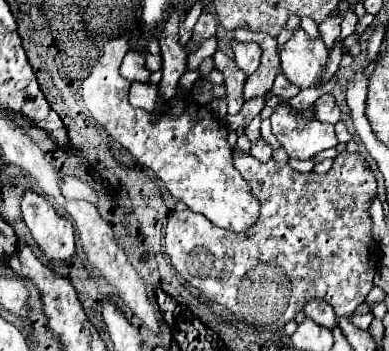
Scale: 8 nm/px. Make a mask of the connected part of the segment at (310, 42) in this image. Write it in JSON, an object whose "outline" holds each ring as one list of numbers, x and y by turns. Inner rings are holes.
{"outline":[[297,29,281,49,279,59,285,77,299,89,307,89,321,85,329,61,329,49,321,39,309,39,303,29]]}

